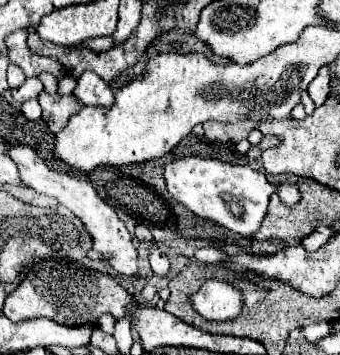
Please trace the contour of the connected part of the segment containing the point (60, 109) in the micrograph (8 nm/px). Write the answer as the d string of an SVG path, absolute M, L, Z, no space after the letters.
M42 73L38 75L38 79L44 85L42 93L38 95L38 103L42 107L42 121L48 125L50 133L56 135L58 131L62 131L62 127L66 127L66 121L84 105L74 95L60 95L58 79L54 75Z

